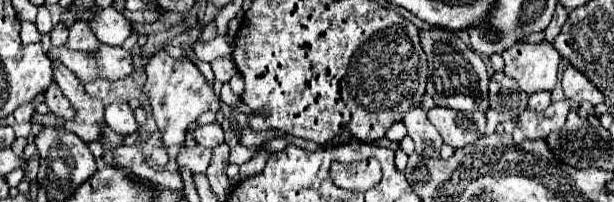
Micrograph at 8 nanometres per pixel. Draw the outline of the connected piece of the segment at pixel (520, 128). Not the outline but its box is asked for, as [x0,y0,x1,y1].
[512,101,570,141]

